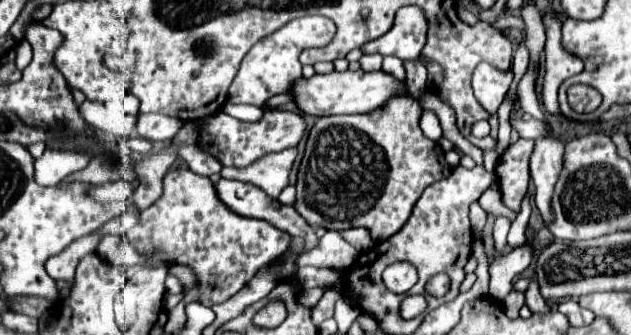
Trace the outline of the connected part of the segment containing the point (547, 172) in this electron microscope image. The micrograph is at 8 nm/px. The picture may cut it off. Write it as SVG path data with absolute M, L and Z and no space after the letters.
M536 139L534 153L530 157L530 175L536 187L536 207L548 227L552 223L552 193L560 177L560 165L564 161L564 143L558 139Z

